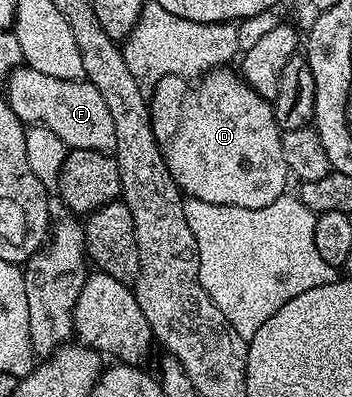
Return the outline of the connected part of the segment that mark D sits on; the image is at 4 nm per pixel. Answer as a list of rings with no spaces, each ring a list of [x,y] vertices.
[[[219,68],[211,70],[208,74],[203,74],[193,84],[186,80],[163,80],[153,87],[150,103],[150,119],[152,120],[152,132],[156,136],[156,144],[162,153],[164,164],[172,176],[172,180],[178,185],[186,198],[195,198],[208,204],[220,204],[221,206],[235,206],[236,208],[264,208],[272,204],[272,200],[282,197],[287,193],[286,178],[288,171],[284,160],[284,148],[282,147],[283,131],[278,128],[278,121],[274,118],[273,105],[267,99],[261,98],[251,86],[246,83],[246,79],[241,73],[230,71],[230,68]]]

